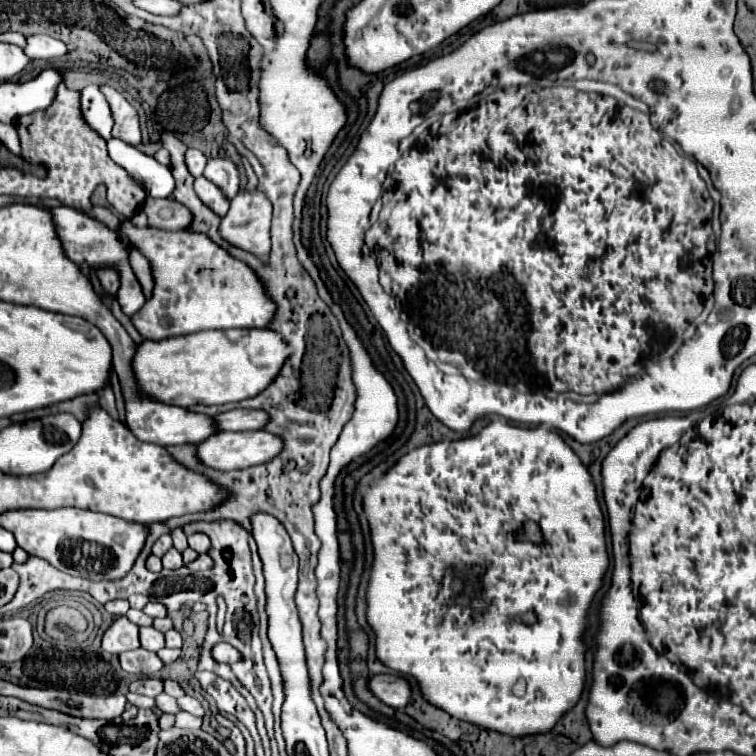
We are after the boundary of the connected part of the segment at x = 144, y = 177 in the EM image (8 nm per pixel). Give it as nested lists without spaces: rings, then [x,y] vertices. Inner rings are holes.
[[[112,137],[108,141],[108,155],[146,191],[148,197],[162,199],[174,193],[176,183],[170,169],[160,165],[156,159],[144,155],[136,147]]]

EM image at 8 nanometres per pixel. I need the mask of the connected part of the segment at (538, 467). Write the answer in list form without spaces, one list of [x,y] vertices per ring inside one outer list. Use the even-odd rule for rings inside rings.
[[[492,421],[482,429],[482,433],[462,439],[462,441],[448,441],[448,443],[432,443],[418,447],[404,455],[384,477],[374,481],[364,497],[364,513],[370,523],[372,543],[374,543],[374,567],[368,585],[368,623],[376,633],[376,653],[378,659],[402,675],[412,675],[424,693],[424,697],[444,709],[446,713],[472,721],[480,727],[494,729],[506,735],[522,737],[534,733],[550,731],[556,721],[576,705],[580,693],[584,689],[584,615],[594,599],[594,593],[602,585],[602,575],[608,567],[608,553],[604,541],[604,517],[596,501],[596,489],[592,485],[592,477],[588,475],[582,461],[574,455],[574,451],[562,441],[558,433],[552,429],[536,427],[536,429],[522,429],[502,421]],[[524,521],[534,521],[544,541],[516,541],[514,533],[524,525]],[[472,573],[480,575],[480,591],[474,595],[486,603],[482,613],[470,611],[470,593],[468,593],[468,577]]]

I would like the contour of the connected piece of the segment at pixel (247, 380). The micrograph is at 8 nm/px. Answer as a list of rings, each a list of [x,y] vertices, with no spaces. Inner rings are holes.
[[[226,329],[226,331],[200,331],[180,337],[170,337],[162,341],[144,341],[136,347],[134,355],[134,373],[142,391],[162,403],[190,407],[196,403],[202,405],[224,405],[250,399],[264,391],[278,377],[278,371],[284,367],[290,351],[286,339],[272,329]]]

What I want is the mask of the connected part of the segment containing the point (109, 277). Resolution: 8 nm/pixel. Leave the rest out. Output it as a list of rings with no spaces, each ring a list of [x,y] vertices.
[[[100,267],[98,269],[98,277],[100,277],[100,283],[104,283],[104,289],[108,289],[108,293],[116,293],[118,291],[120,281],[118,281],[118,275],[116,275],[114,269]]]

